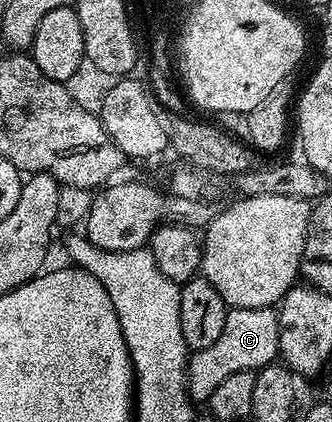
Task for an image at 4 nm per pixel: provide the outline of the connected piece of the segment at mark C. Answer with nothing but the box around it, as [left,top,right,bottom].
[186,307,279,404]

